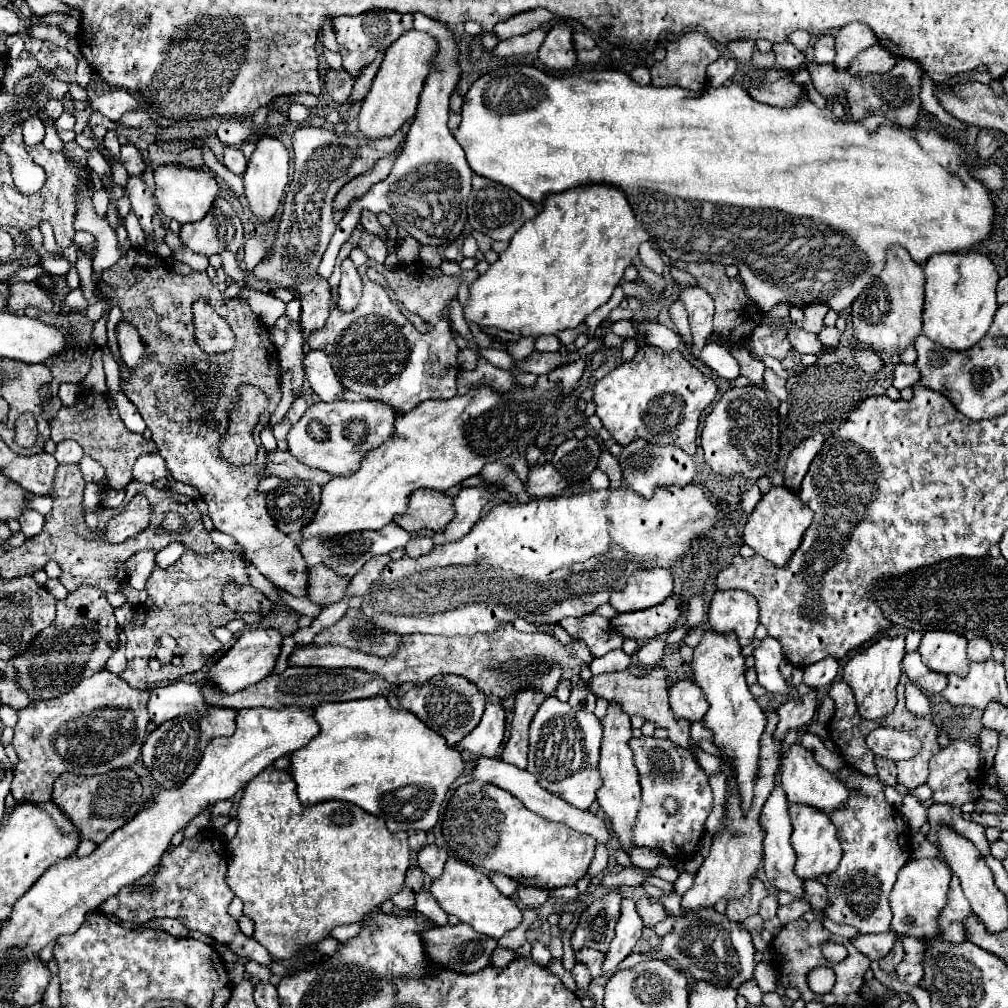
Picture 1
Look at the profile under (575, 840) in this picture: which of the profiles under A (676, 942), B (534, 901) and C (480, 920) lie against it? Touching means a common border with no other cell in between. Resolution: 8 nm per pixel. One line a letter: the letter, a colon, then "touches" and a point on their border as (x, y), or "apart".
A: apart
B: touches (534, 886)
C: touches (470, 864)

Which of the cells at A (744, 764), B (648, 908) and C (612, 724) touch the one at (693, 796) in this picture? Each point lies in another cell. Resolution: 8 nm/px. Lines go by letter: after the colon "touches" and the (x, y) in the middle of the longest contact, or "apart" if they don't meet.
A: apart
B: apart
C: touches (640, 790)

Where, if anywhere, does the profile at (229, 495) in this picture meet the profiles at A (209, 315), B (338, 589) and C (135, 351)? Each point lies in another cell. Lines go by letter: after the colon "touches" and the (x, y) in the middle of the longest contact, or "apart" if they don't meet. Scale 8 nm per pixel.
A: touches (222, 318)
B: touches (307, 581)
C: touches (140, 340)

